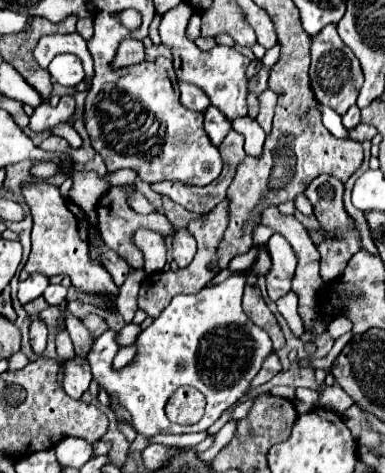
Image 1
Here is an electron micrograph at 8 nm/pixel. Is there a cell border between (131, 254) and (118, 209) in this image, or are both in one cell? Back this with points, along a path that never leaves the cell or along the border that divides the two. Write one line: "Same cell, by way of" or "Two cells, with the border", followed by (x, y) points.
Same cell, by way of (119, 234)

